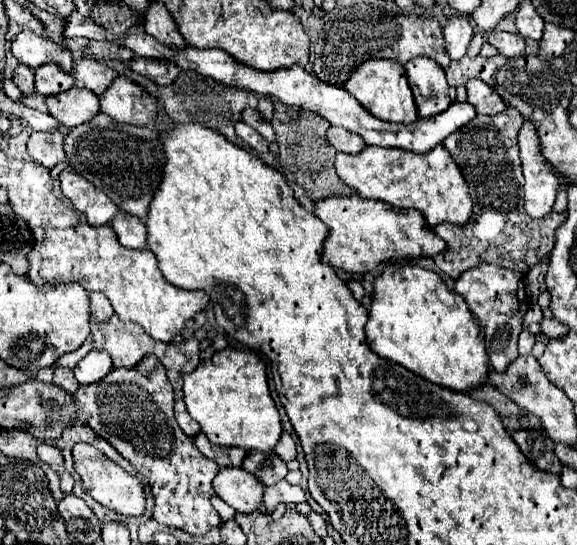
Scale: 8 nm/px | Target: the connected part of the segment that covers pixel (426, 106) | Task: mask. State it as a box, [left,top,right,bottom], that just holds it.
[405,58,451,118]

